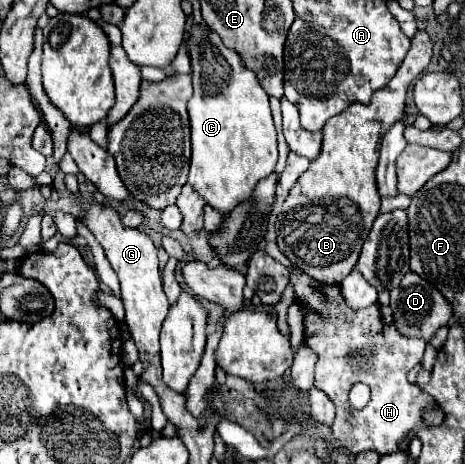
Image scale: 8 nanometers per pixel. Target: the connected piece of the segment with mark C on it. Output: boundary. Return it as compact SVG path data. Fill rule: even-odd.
M193 24L187 40L191 58L193 96L187 104L191 122L191 170L189 184L221 214L229 214L251 196L255 184L269 176L277 164L277 134L271 118L269 96L257 82L257 74L243 66L235 50L227 50L207 24Z

